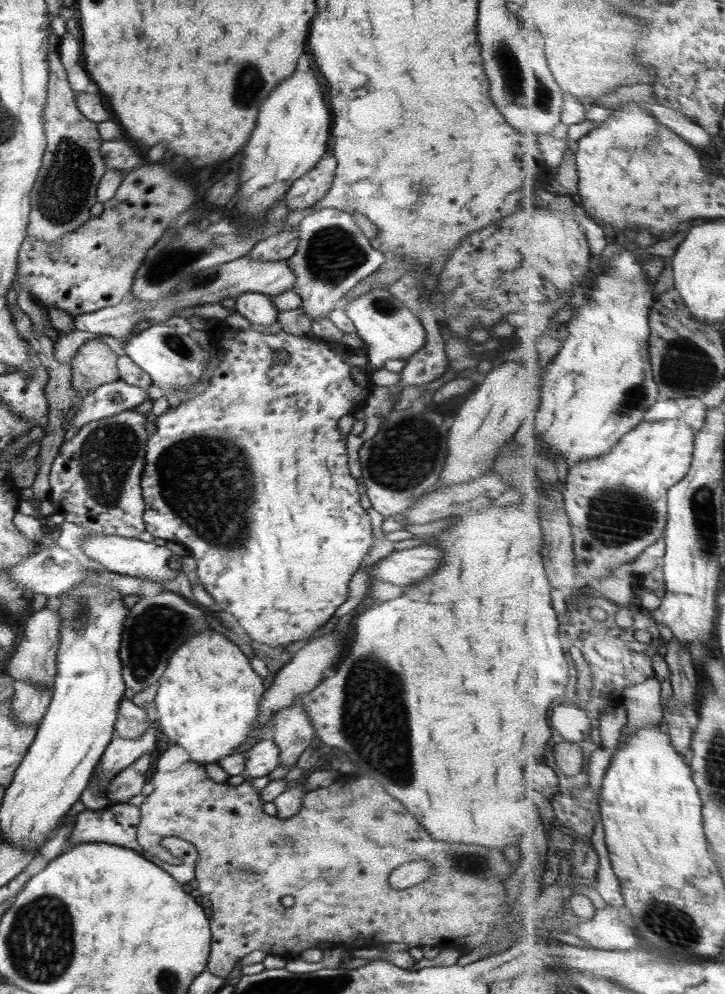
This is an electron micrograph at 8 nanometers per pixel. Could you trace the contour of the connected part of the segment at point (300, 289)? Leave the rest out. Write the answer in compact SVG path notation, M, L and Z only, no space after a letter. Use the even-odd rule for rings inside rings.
M330 206L308 213L296 231L299 245L287 261L295 274L293 290L300 295L300 307L312 321L328 317L349 290L376 272L389 257L371 245L371 240L364 236L350 213Z

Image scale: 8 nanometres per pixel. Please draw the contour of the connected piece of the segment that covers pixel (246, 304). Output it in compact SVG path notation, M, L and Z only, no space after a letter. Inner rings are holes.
M245 292L235 301L235 310L252 324L268 326L277 320L278 310L270 295Z

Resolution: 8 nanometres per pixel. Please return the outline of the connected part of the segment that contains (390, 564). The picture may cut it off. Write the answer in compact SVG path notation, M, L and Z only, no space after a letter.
M431 544L394 550L372 566L370 579L408 587L430 576L442 562L443 552Z

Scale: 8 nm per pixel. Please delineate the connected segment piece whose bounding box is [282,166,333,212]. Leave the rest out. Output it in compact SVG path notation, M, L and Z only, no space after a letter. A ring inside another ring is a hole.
M315 166L296 180L282 199L293 212L306 210L324 199L332 184L333 176Z

